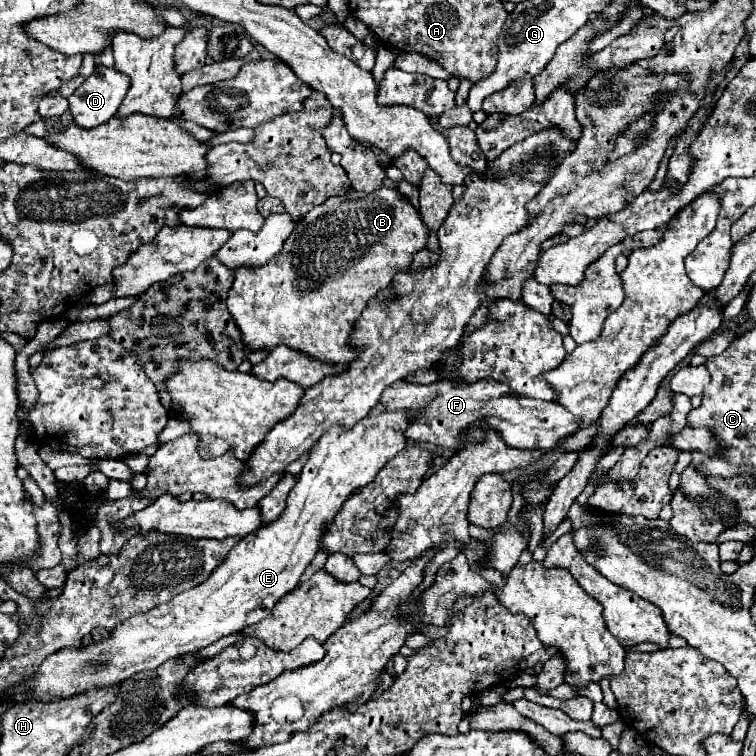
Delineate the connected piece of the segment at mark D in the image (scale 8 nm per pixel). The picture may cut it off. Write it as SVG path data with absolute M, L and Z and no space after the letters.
M99 66L71 96L69 106L75 112L75 124L95 128L111 120L127 94L127 76L119 76L115 68Z

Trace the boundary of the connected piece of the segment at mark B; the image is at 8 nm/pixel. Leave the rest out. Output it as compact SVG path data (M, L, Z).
M383 186L371 194L351 190L345 196L327 198L297 222L293 234L271 264L251 268L251 272L247 268L235 272L227 310L241 332L241 342L249 352L271 352L275 346L285 344L325 364L349 364L355 352L347 348L347 332L351 332L369 300L379 296L381 290L387 290L397 272L411 268L413 254L426 245L427 232L428 228L419 220L419 212L405 198L399 198L399 192L393 188Z

